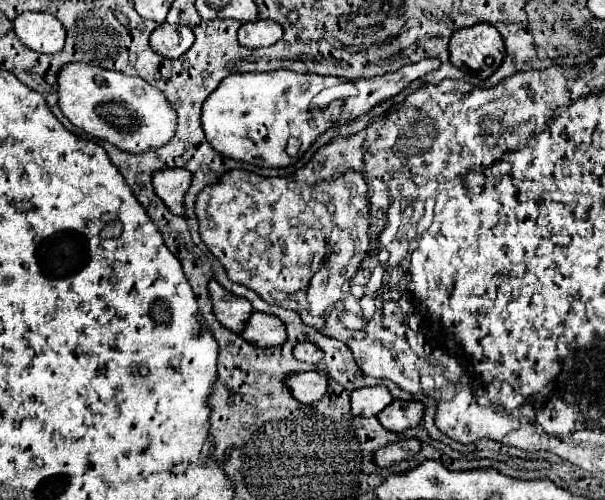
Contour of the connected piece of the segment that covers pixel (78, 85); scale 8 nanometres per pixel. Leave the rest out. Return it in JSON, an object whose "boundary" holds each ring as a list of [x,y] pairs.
{"boundary":[[[66,63],[58,73],[58,97],[58,105],[72,125],[128,153],[162,147],[176,131],[174,109],[166,97],[142,77],[130,77],[88,63]]]}

